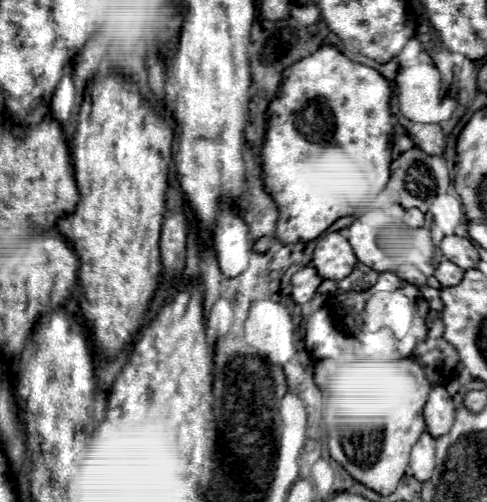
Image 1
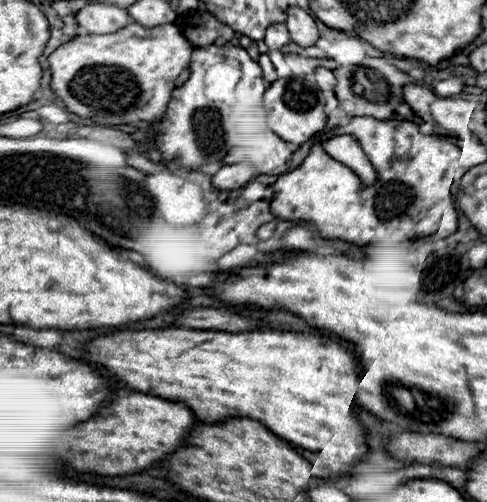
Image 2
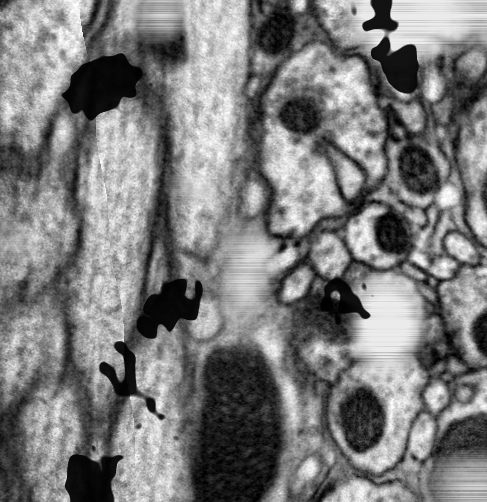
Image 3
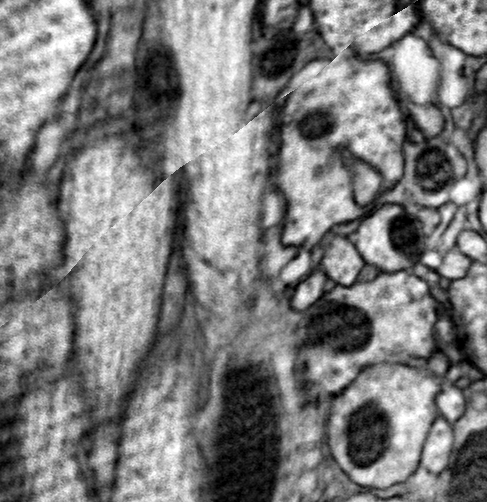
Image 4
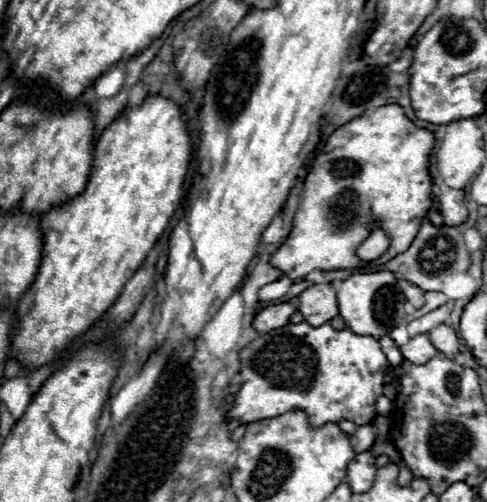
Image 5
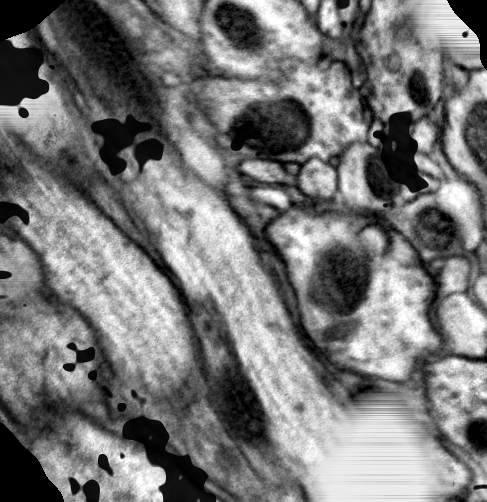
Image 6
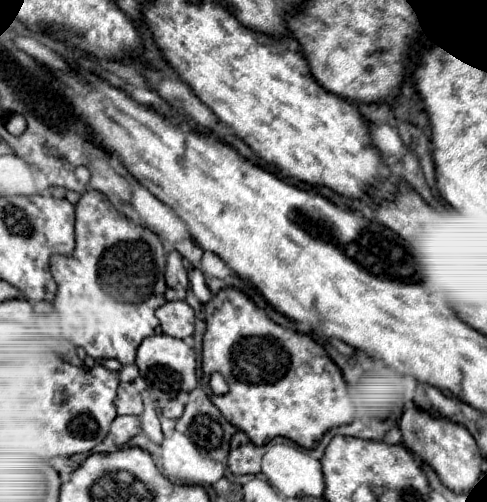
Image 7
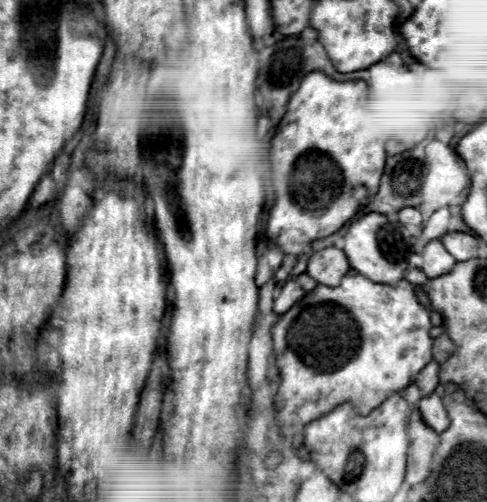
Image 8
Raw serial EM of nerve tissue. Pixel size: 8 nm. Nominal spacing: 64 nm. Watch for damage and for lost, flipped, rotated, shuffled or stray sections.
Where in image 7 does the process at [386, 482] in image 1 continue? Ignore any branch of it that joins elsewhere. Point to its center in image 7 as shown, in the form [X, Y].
[12, 234]

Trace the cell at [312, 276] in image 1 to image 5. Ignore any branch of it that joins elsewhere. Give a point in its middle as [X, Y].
[272, 318]

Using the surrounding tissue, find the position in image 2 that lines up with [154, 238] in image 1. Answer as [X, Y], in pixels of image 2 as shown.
[243, 338]

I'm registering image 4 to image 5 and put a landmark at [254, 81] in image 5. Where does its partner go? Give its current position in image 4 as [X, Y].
[175, 98]

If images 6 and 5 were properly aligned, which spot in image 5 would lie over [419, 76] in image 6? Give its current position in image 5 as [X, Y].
[457, 393]

